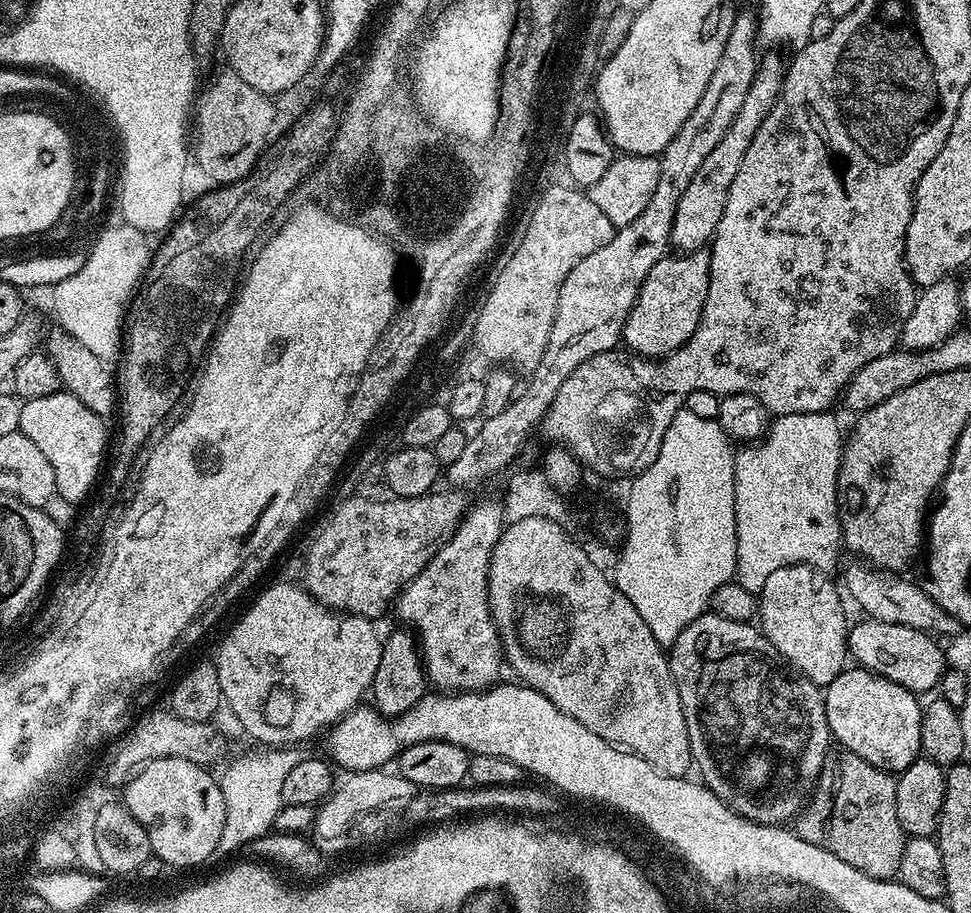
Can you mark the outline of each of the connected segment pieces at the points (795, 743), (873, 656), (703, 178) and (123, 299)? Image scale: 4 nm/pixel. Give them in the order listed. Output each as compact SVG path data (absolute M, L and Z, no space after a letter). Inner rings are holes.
M709 610L704 615L694 618L694 622L690 622L684 627L682 634L678 634L678 638L671 648L667 649L666 655L670 674L674 678L674 686L678 686L678 698L682 702L682 714L686 718L686 734L690 738L692 762L695 771L700 771L701 777L699 776L699 779L704 787L710 789L722 803L733 808L739 816L745 816L747 820L753 820L755 824L780 826L788 822L784 820L790 819L789 821L791 821L801 811L802 801L811 793L816 779L820 776L824 759L830 751L830 733L821 685L815 684L804 673L791 667L787 660L780 656L779 650L763 635L760 628L756 626L751 628L752 626L751 623L732 621L730 618L722 617Z
M864 618L861 621L861 624L853 623L849 627L847 641L847 651L850 653L852 660L853 658L856 659L853 661L859 667L866 668L869 672L877 672L882 678L886 678L890 682L894 682L898 686L902 686L906 690L917 694L928 692L931 688L933 691L939 685L946 671L944 652L936 645L939 643L929 633L919 632L910 626L898 626L890 622L878 622L871 618Z
M776 56L761 59L754 74L754 82L750 82L750 94L746 94L746 102L742 102L742 110L730 122L730 130L722 134L722 140L714 150L710 150L706 162L698 166L698 174L690 178L690 186L686 186L686 194L678 198L678 210L674 210L672 223L671 247L677 253L701 251L716 235L718 222L722 222L722 210L726 210L726 198L730 194L730 182L734 182L734 174L738 174L738 166L742 166L742 158L746 158L746 150L750 150L750 142L754 142L754 134L758 134L758 126L770 114L770 110L780 97L784 85L786 71L785 61Z
M119 223L95 237L95 244L89 250L85 264L70 278L58 282L51 289L52 304L56 307L56 320L63 331L69 332L82 346L88 347L98 358L106 362L119 357L122 350L122 320L127 317L131 298L140 286L151 263L152 248L148 246L147 235ZM121 272L129 272L123 280ZM129 304L129 306L128 306Z

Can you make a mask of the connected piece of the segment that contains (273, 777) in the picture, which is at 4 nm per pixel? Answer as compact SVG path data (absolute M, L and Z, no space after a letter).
M301 747L270 748L256 750L254 754L246 754L236 759L220 774L219 782L223 802L226 805L226 822L219 839L217 851L223 855L247 847L254 838L271 831L274 820L283 807L282 789L286 777L294 766L306 759Z

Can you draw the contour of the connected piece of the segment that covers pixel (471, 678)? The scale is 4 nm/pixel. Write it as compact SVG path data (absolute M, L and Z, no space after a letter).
M492 500L485 504L473 503L464 513L455 534L436 551L434 558L430 558L427 566L394 601L394 612L396 608L397 618L404 623L401 625L411 629L419 643L429 685L444 694L485 691L501 679L500 667L503 669L506 664L504 649L500 646L500 633L496 630L488 605L488 563L492 547L500 541L506 527L499 508L500 504Z

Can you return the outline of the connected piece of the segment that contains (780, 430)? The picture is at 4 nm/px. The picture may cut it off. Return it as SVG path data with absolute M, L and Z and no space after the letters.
M831 411L815 412L814 414L786 414L777 416L769 423L767 432L759 442L749 443L735 453L736 465L734 466L734 518L736 519L736 575L734 580L741 584L746 591L758 594L766 583L766 578L774 570L788 567L791 564L808 564L823 574L832 574L832 571L841 563L842 537L840 534L840 504L836 501L836 479L840 469L840 454L842 451L842 432L840 424L832 417Z

